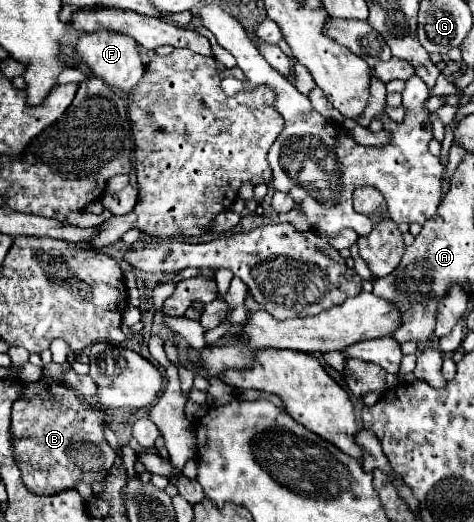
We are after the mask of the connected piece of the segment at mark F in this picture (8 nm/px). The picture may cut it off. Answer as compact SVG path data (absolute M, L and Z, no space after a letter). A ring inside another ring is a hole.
M94 31L94 33L82 33L78 37L78 45L76 45L76 53L80 57L82 63L86 63L86 67L100 77L104 83L118 87L122 91L130 91L134 89L142 75L144 75L144 65L142 59L138 55L138 43L122 33L116 31Z

